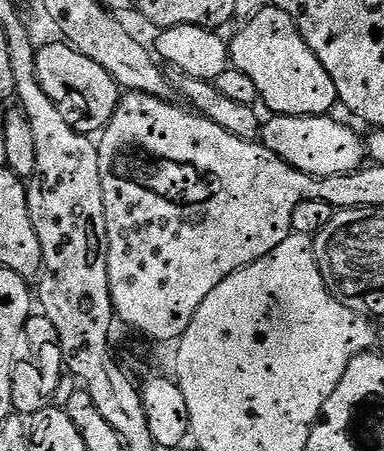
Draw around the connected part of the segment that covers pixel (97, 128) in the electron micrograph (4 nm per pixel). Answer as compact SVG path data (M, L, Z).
M67 43L59 44L39 46L36 54L38 83L42 83L42 91L50 95L62 119L66 119L66 123L70 123L74 131L85 135L99 134L110 123L120 102L122 90L105 69L94 63L94 59L86 59L86 55Z

